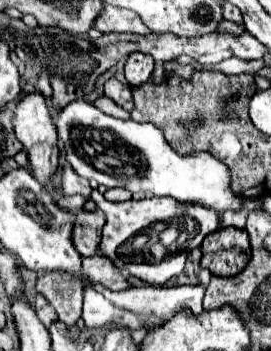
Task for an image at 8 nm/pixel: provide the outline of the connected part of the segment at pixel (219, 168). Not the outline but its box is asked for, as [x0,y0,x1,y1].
[55,101,243,213]

